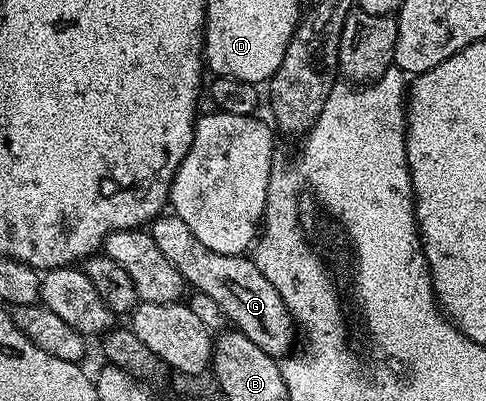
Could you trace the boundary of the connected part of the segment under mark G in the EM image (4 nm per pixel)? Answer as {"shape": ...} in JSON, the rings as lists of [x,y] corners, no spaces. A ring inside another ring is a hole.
{"shape":[[[175,214],[157,216],[150,225],[150,231],[154,242],[158,244],[158,250],[162,250],[174,270],[182,274],[185,285],[214,298],[222,308],[227,323],[235,331],[246,334],[254,346],[262,346],[266,354],[277,358],[283,357],[293,347],[292,339],[298,336],[297,325],[278,290],[274,290],[262,270],[258,270],[255,259],[247,255],[231,256],[209,250],[207,246],[202,246],[202,242],[198,242],[198,238],[194,238],[194,234],[190,234],[190,226],[186,226],[186,222],[182,222],[182,218]]]}

